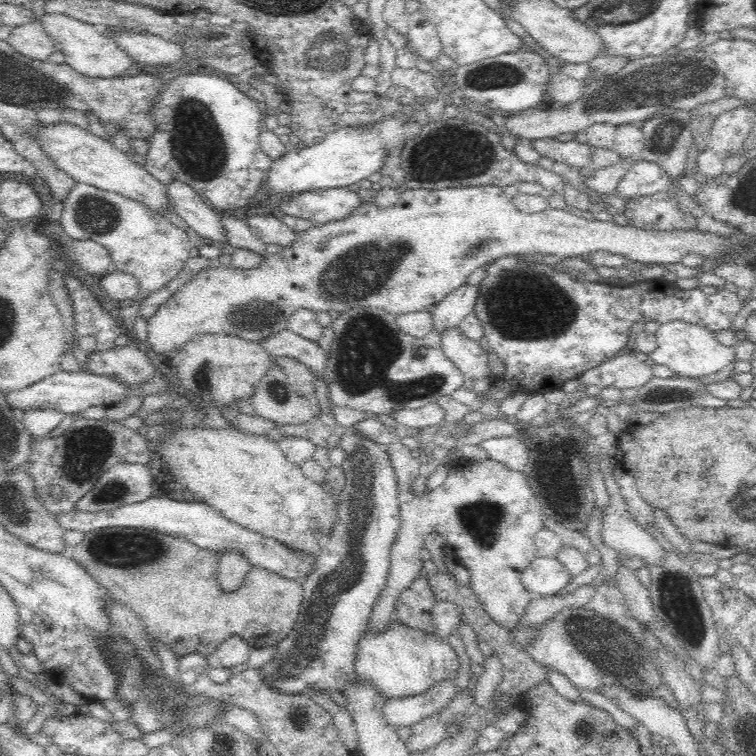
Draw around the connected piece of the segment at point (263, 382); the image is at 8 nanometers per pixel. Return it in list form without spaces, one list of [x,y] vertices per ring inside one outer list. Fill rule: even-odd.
[[[272,359],[270,368],[260,376],[256,386],[252,390],[252,405],[256,410],[257,416],[274,422],[276,425],[290,424],[291,426],[302,426],[310,419],[318,415],[319,403],[315,394],[312,396],[299,396],[298,391],[288,382],[287,374],[283,368]]]

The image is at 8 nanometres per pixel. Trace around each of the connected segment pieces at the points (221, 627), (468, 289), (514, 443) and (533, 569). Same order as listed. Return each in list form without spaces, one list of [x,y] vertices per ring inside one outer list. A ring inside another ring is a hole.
[[[102,528],[85,535],[84,541],[73,546],[68,555],[107,588],[113,600],[129,606],[149,634],[172,650],[178,659],[192,653],[207,657],[232,634],[242,636],[253,649],[264,649],[286,638],[298,620],[303,601],[302,584],[282,575],[251,567],[241,587],[233,593],[224,594],[218,587],[219,556],[192,542],[134,528]]]
[[[464,284],[453,290],[431,312],[433,326],[441,333],[460,324],[466,316],[474,312],[479,294],[479,284]]]
[[[500,436],[481,442],[479,448],[486,452],[488,459],[523,473],[530,454],[526,443],[521,440],[521,436]]]
[[[536,557],[523,571],[522,584],[534,597],[551,597],[564,590],[574,576],[554,557]]]

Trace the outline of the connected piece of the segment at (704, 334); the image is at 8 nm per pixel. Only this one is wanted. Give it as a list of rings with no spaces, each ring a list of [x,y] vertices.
[[[682,320],[665,322],[659,324],[655,337],[657,347],[650,354],[651,364],[669,366],[674,370],[676,376],[706,381],[722,376],[736,360],[733,346],[721,345],[711,330],[697,324],[690,324]]]

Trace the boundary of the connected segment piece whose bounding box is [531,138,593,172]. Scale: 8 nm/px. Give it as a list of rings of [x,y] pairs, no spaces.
[[[540,138],[531,141],[532,146],[540,156],[546,156],[554,162],[562,162],[582,172],[586,172],[590,163],[593,148],[578,141],[560,141],[555,138]]]

